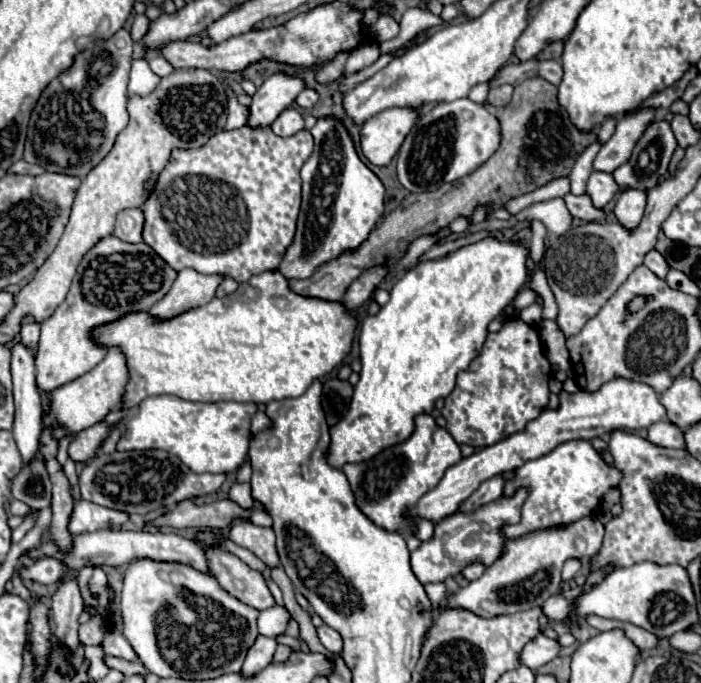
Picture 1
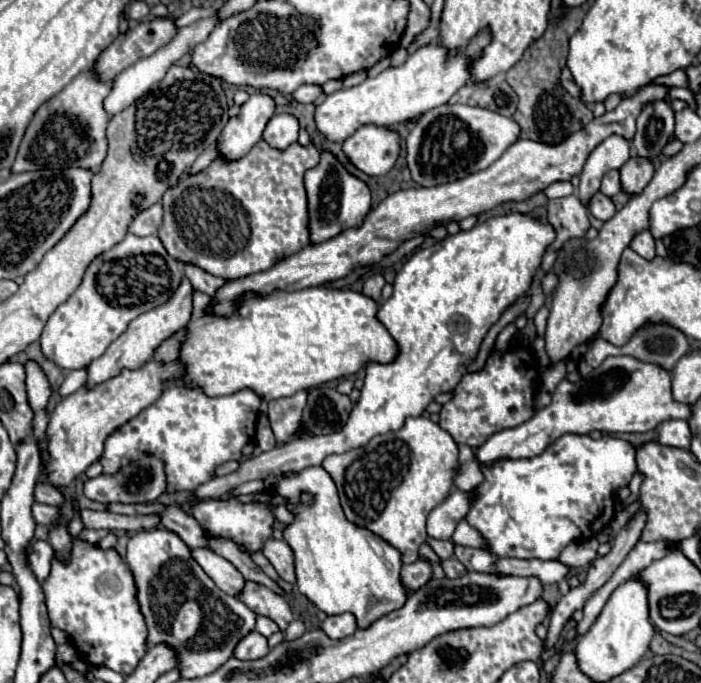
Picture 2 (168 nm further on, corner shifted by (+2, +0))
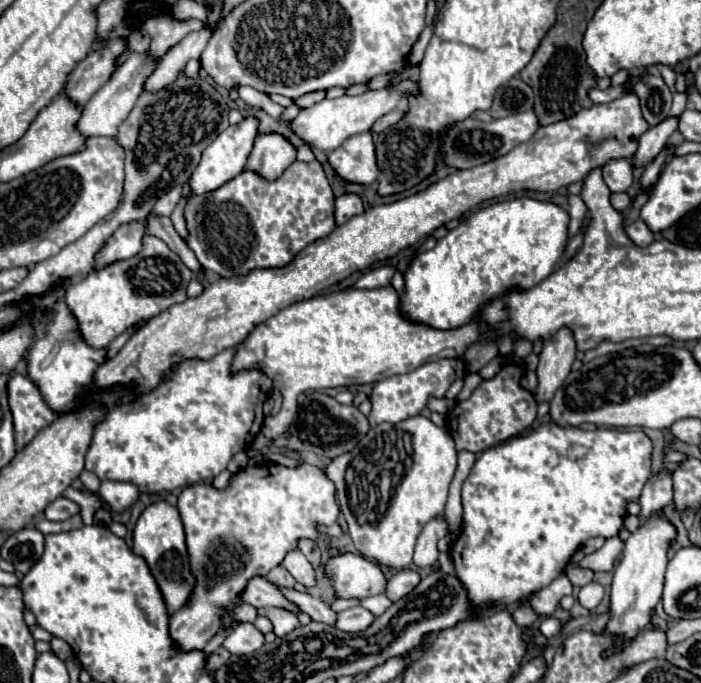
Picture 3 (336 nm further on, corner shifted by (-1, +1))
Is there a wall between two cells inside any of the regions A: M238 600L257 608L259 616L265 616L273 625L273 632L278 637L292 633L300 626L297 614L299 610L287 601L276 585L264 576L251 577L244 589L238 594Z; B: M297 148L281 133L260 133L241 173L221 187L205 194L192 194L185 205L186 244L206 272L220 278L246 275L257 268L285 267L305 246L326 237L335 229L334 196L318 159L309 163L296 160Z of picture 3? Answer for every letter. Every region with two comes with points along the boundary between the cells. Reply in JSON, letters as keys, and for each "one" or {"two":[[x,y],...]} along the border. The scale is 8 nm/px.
{"A":{"two":[[257,608],[261,606],[283,606],[296,614]]},"B":{"two":[[295,159],[279,176],[272,179],[266,178],[252,169],[244,170]]}}

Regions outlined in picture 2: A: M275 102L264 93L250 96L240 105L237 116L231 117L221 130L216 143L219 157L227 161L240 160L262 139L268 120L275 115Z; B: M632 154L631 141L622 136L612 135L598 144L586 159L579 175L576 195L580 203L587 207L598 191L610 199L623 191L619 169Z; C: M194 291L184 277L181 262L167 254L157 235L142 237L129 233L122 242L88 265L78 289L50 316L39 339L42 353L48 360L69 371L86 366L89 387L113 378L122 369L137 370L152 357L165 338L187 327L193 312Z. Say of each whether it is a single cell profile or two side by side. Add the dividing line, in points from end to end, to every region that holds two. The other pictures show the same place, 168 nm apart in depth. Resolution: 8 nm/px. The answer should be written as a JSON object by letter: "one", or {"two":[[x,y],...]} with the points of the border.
{"A":"one","B":{"two":[[618,169],[610,169],[601,178],[599,190]]},"C":{"two":[[183,276],[173,293],[164,303],[136,316],[105,351],[86,366]]}}

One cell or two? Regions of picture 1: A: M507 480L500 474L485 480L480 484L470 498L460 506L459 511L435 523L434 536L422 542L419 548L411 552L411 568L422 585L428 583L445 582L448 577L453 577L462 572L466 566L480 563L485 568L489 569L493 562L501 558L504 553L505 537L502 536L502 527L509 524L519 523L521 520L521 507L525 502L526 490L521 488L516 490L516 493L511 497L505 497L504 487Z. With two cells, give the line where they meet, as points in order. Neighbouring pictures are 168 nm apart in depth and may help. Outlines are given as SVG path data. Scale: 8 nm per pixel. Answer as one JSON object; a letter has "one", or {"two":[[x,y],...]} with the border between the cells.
{"A":{"two":[[502,495],[469,511],[459,511]]}}

